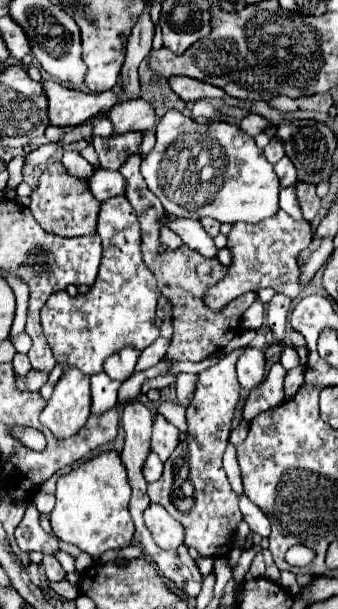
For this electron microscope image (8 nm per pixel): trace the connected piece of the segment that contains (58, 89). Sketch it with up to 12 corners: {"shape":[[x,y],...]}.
{"shape":[[44,81],[56,127],[82,125],[118,103],[114,91],[82,93]]}

